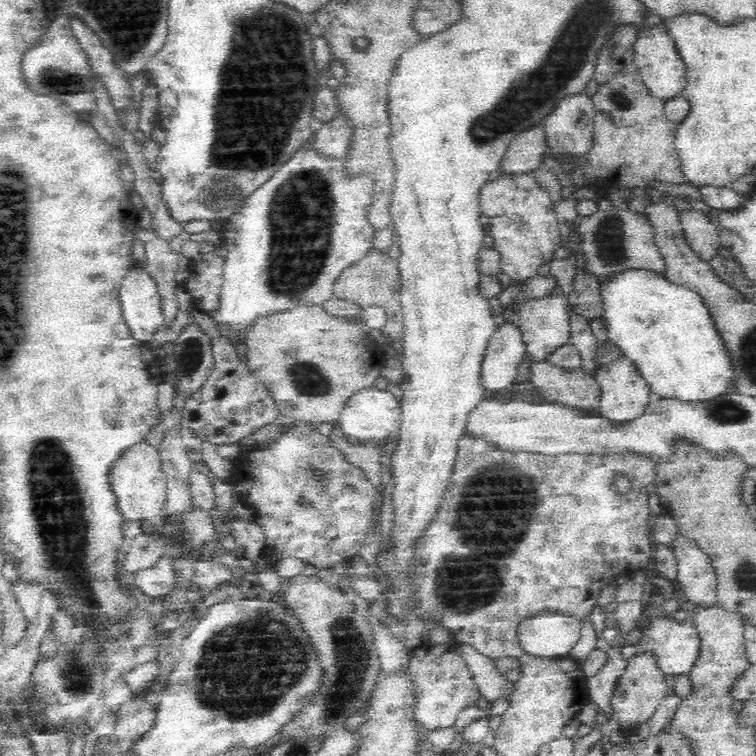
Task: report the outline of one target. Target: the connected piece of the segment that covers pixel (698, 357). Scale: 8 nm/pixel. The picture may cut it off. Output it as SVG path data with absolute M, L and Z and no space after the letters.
M624 270L600 288L609 340L634 362L652 394L705 402L738 393L738 369L732 353L716 329L710 309L695 290L678 286L650 270Z

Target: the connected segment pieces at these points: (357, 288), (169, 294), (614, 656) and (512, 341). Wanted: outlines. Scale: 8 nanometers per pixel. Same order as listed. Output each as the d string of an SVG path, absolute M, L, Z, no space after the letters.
M372 247L364 258L348 265L336 278L333 286L333 296L341 299L348 299L357 304L360 308L369 306L381 306L386 309L388 320L381 332L386 333L386 338L395 339L402 337L404 332L403 312L401 309L400 296L400 274L396 258L388 255L387 251L381 251Z
M136 227L135 238L140 239L145 246L145 271L150 279L156 283L160 295L160 306L163 314L163 321L166 327L170 326L176 312L178 302L174 291L178 287L176 283L176 270L178 270L178 253L175 253L170 244L158 238L152 230Z
M608 650L608 660L604 666L594 676L586 677L586 692L590 703L610 714L613 686L625 669L626 663L627 660L620 658L620 651Z
M507 320L489 338L480 369L480 384L485 390L510 389L518 365L526 356L521 332Z

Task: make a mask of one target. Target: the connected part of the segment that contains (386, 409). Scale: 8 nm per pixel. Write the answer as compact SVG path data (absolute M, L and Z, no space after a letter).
M372 386L359 390L348 399L337 422L340 424L340 428L346 436L354 436L360 442L376 443L372 442L372 440L386 440L390 434L397 433L401 427L401 399L394 389L379 390Z

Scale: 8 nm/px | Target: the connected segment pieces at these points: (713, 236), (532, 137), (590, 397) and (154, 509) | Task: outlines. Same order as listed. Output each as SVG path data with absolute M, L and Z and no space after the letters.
M698 209L680 210L680 222L689 247L708 263L718 255L721 238L716 225Z
M542 125L518 134L508 145L498 170L503 174L524 174L536 170L547 152Z
M531 362L530 382L538 388L548 403L558 403L568 408L578 408L588 416L599 414L600 383L584 369L568 370L542 362Z
M137 442L120 453L108 471L110 491L116 499L116 509L123 519L150 520L161 516L167 500L167 481L162 470L159 448Z

